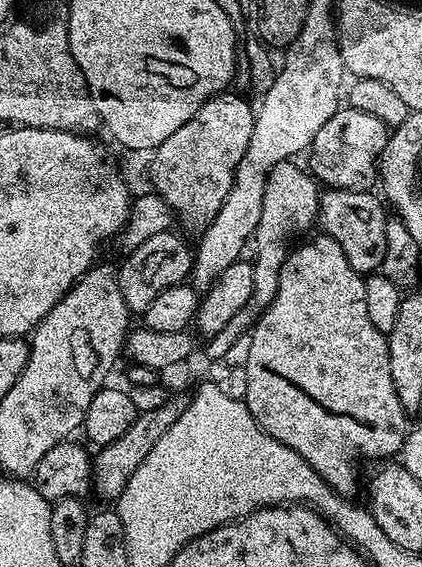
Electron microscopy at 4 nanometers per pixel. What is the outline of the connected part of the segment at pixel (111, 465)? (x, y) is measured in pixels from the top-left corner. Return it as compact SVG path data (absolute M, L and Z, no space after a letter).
M171 394L164 401L164 405L160 405L160 409L140 411L132 421L132 425L128 425L124 437L116 437L116 441L101 448L97 452L98 455L95 454L92 459L93 494L95 496L98 494L102 499L117 500L128 485L132 473L136 473L136 469L140 469L140 461L144 461L144 457L148 457L152 445L156 445L156 441L160 441L160 437L164 437L164 433L168 433L168 429L172 429L172 425L176 425L176 417L180 417L180 413L184 413L187 402L185 394L183 396Z

